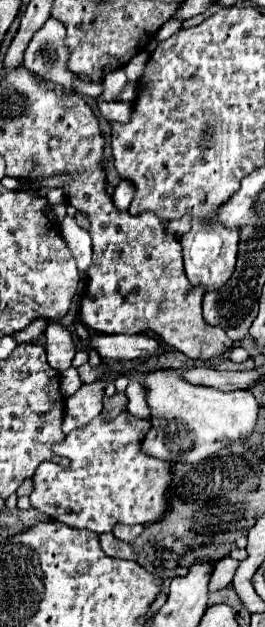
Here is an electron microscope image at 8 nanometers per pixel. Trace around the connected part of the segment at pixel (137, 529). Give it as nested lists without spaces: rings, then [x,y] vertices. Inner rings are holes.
[[[116,524],[114,530],[112,530],[112,534],[114,534],[116,538],[124,540],[124,542],[134,540],[140,532],[142,532],[142,526],[140,526],[140,524],[134,524],[134,526],[130,526],[130,524]]]

